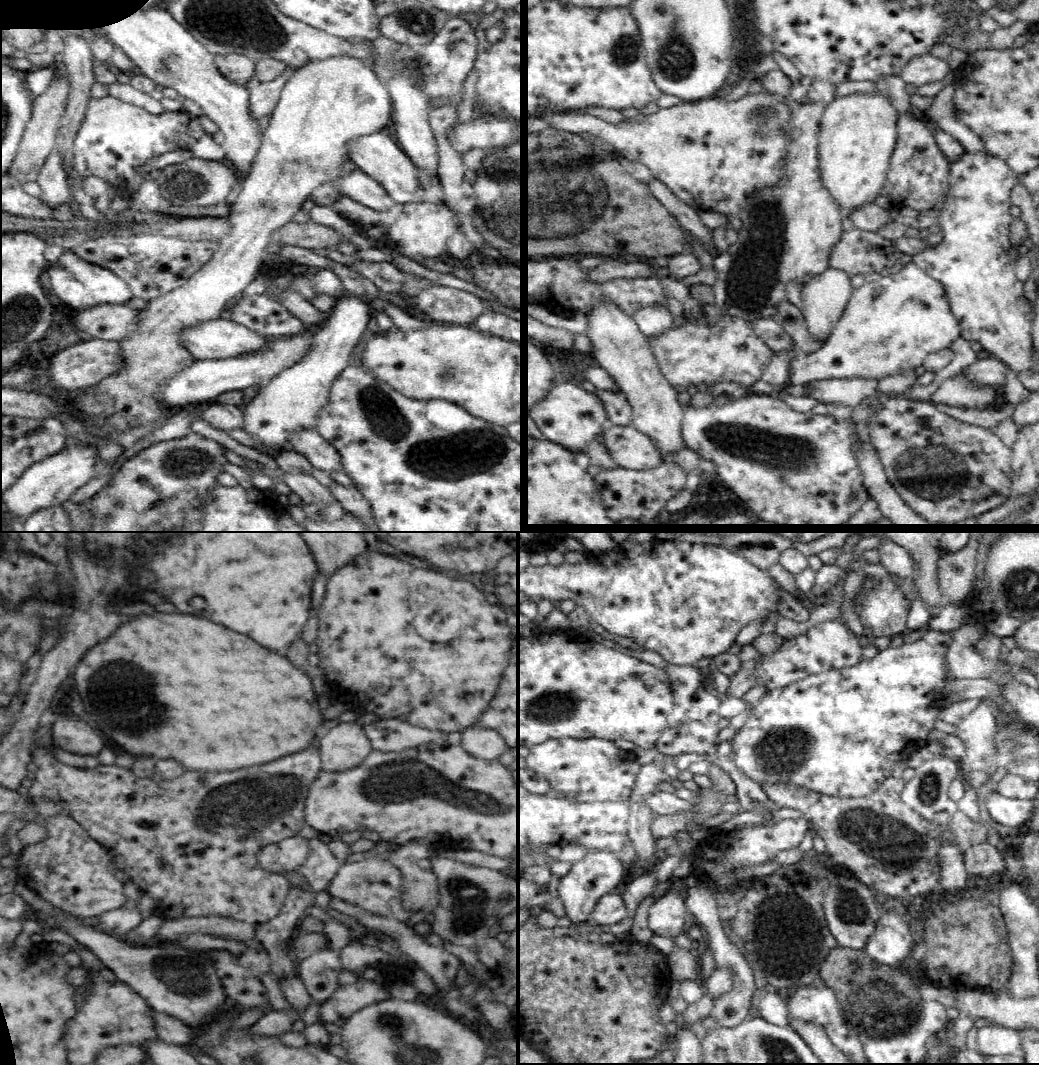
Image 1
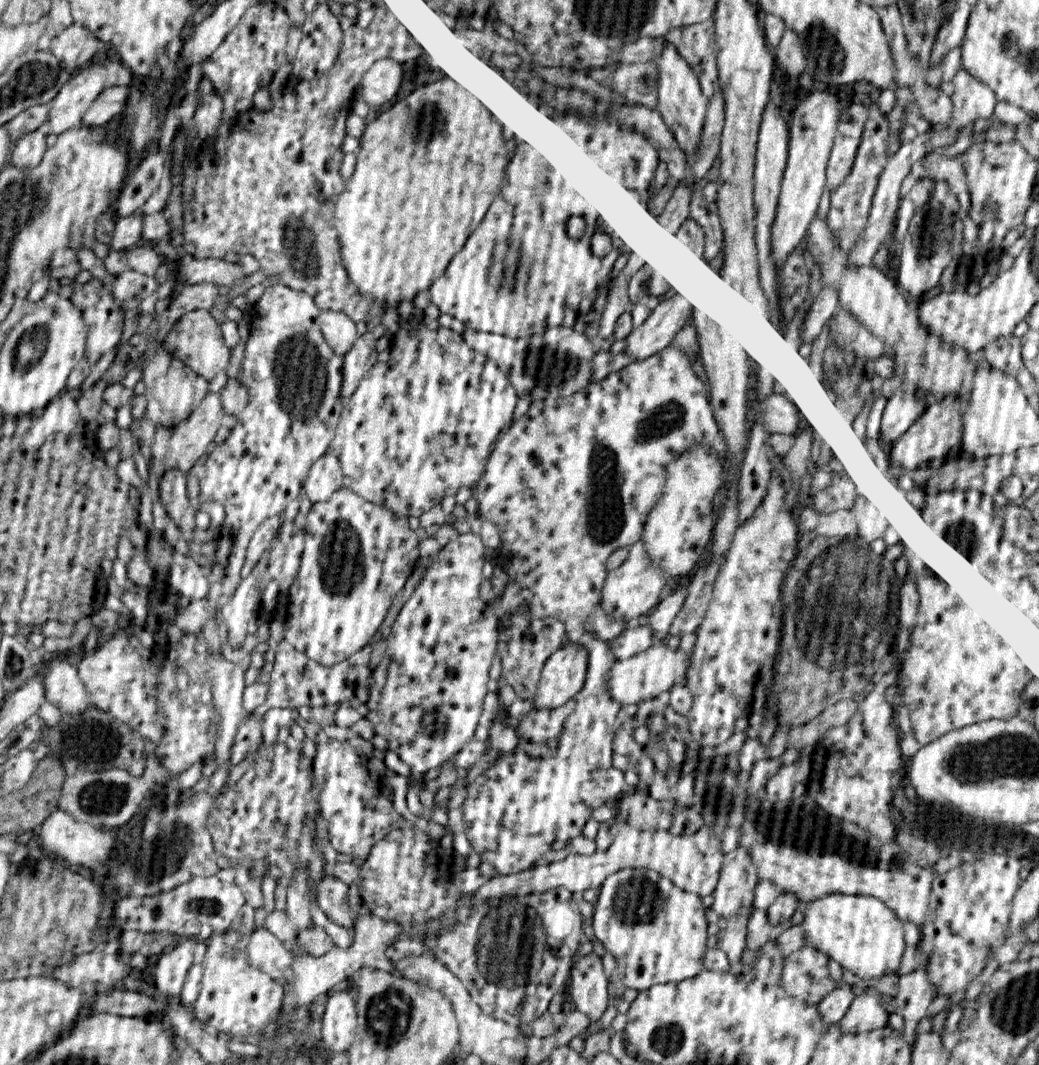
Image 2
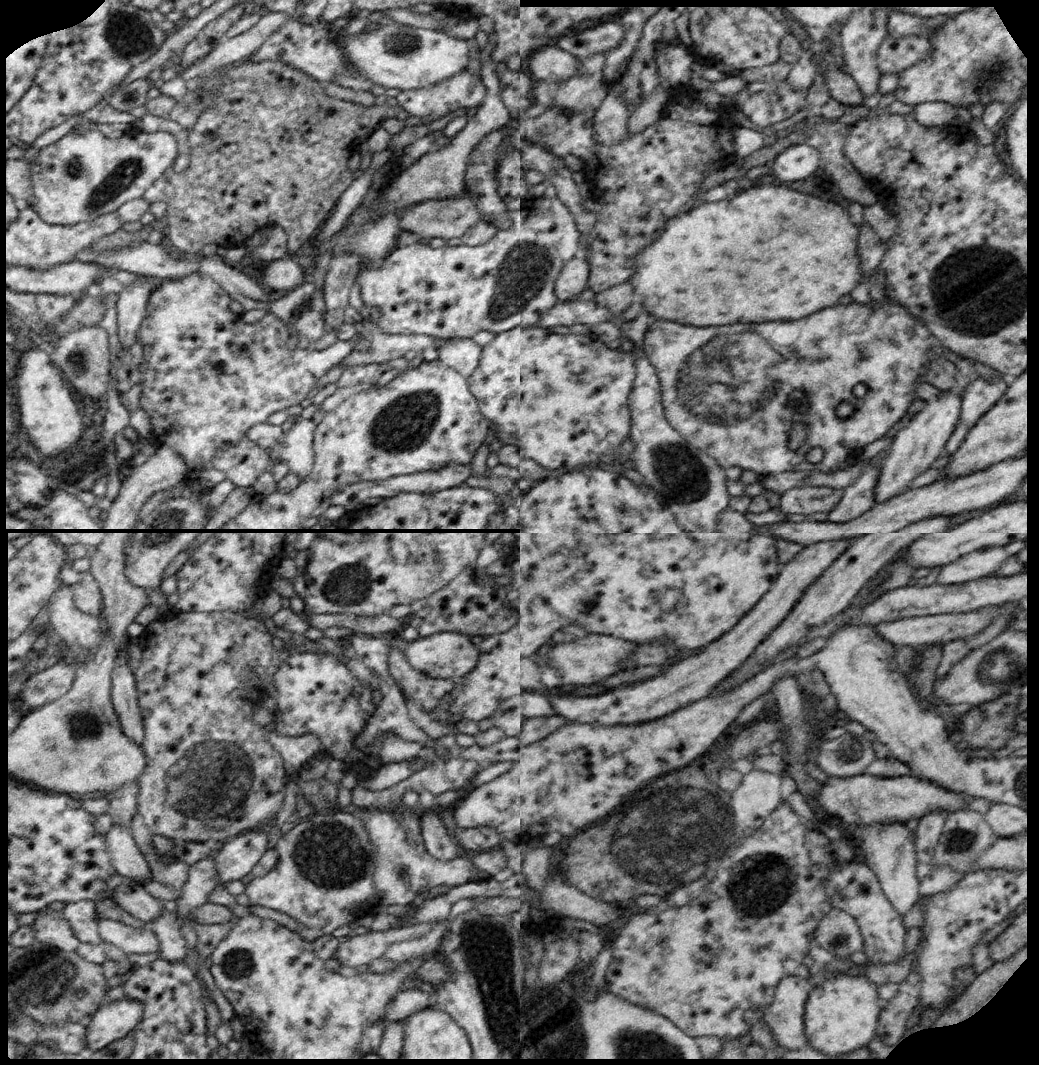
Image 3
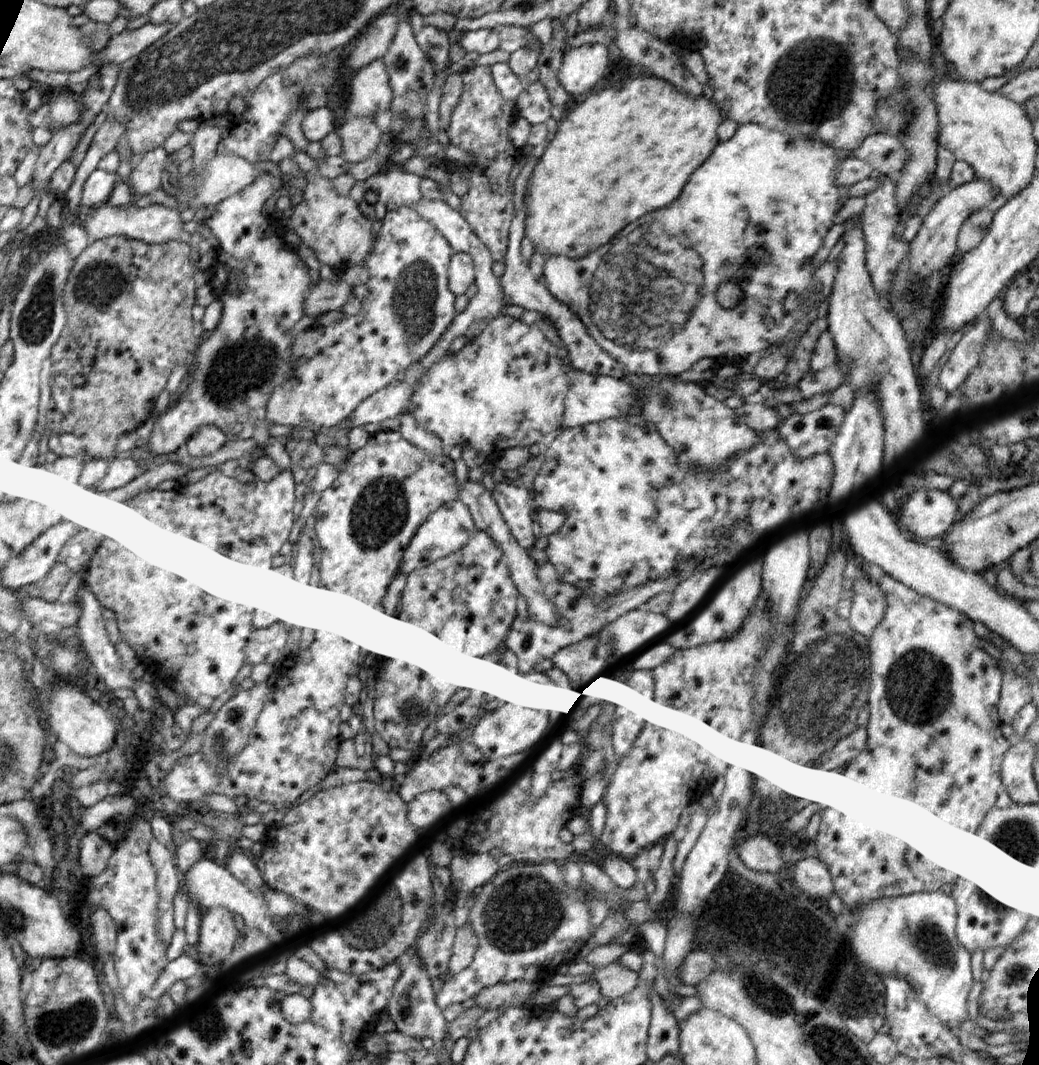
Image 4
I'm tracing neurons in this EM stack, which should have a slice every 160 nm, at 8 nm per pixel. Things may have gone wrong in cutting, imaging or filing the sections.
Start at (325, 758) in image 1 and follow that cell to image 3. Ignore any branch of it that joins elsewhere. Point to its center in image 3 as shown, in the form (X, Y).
(572, 281)

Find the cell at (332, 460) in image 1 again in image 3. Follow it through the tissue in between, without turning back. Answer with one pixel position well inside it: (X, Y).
(986, 489)

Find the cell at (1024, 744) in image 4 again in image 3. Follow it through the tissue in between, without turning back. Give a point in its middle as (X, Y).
(784, 1016)

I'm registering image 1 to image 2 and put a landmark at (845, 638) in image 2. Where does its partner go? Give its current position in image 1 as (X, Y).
(568, 176)

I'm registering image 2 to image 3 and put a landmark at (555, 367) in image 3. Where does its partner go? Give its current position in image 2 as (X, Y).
(408, 393)

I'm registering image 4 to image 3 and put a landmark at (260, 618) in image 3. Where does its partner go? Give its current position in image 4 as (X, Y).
(343, 781)

